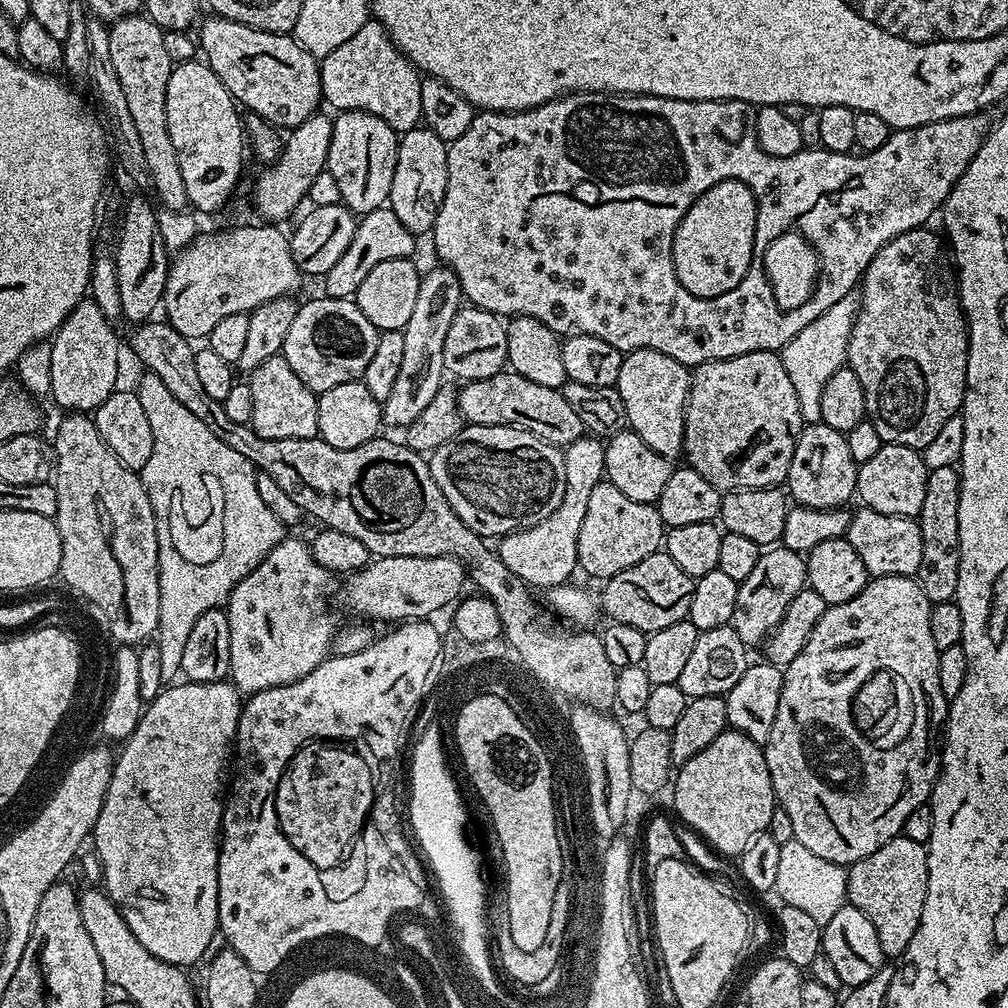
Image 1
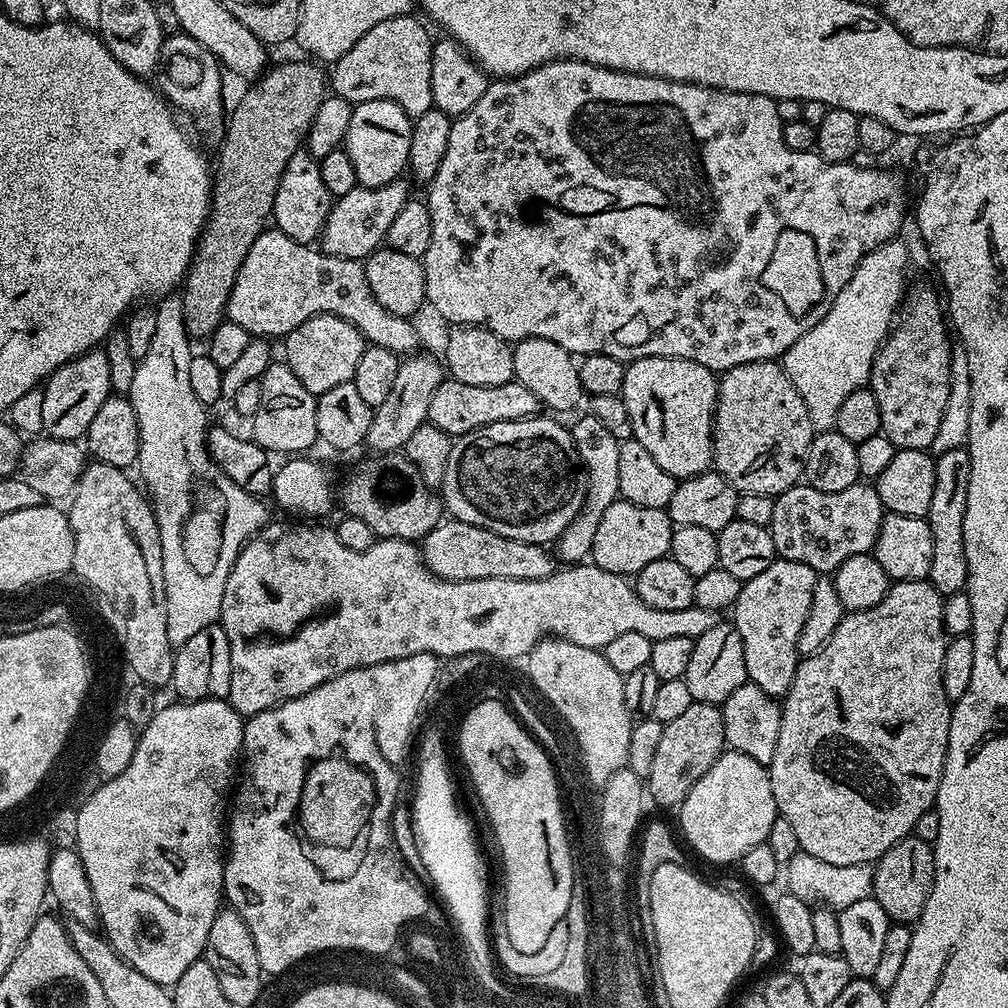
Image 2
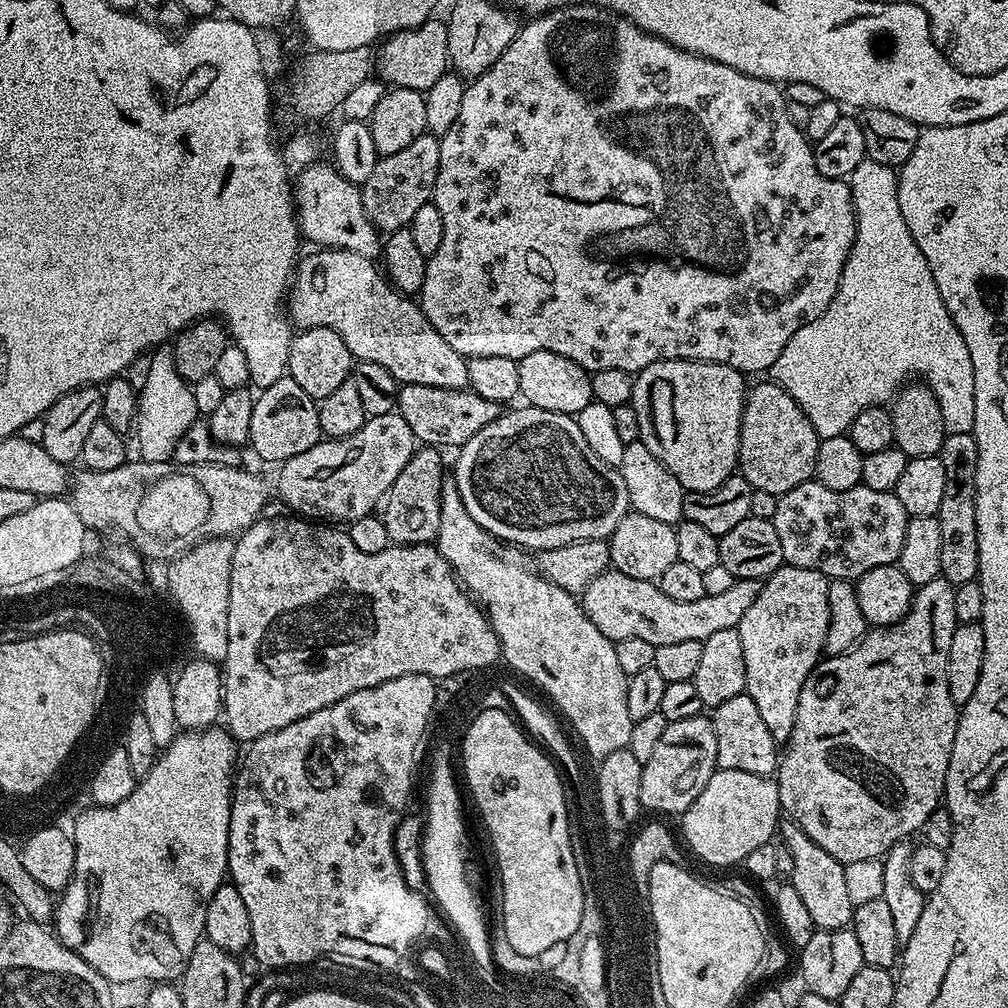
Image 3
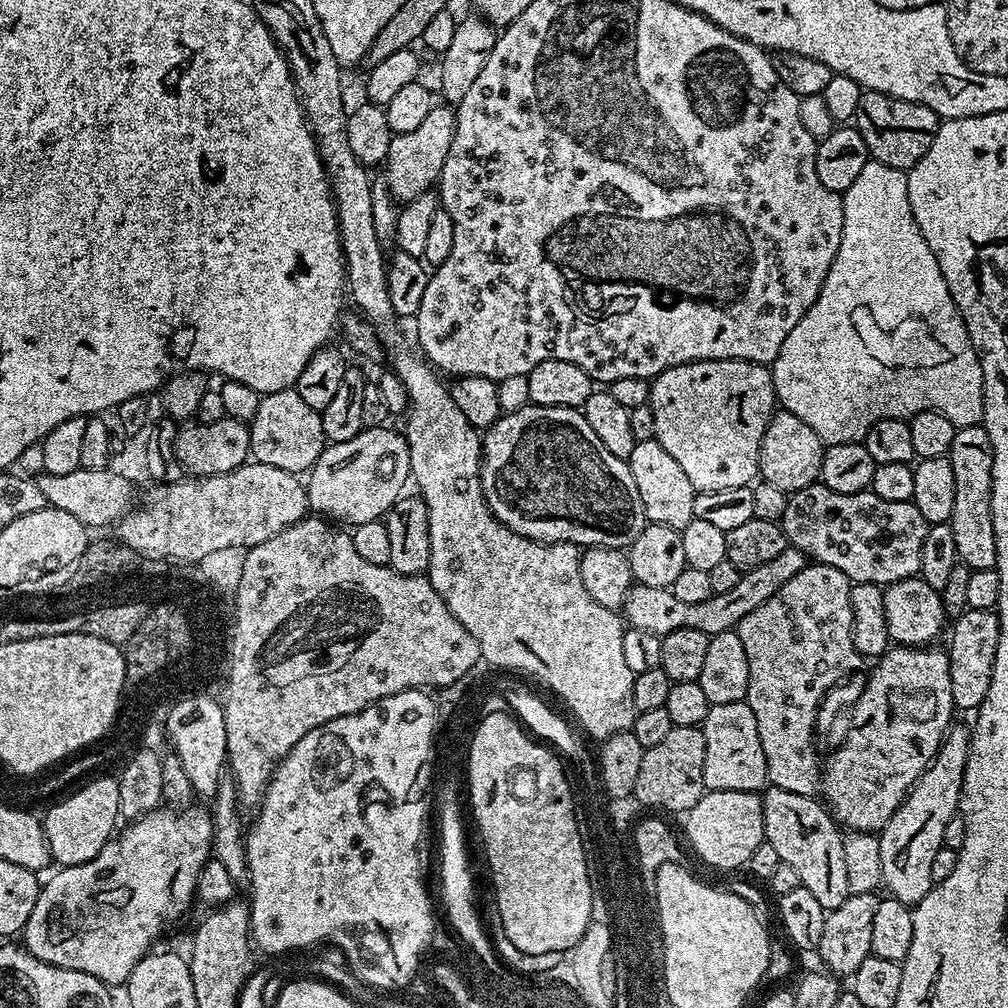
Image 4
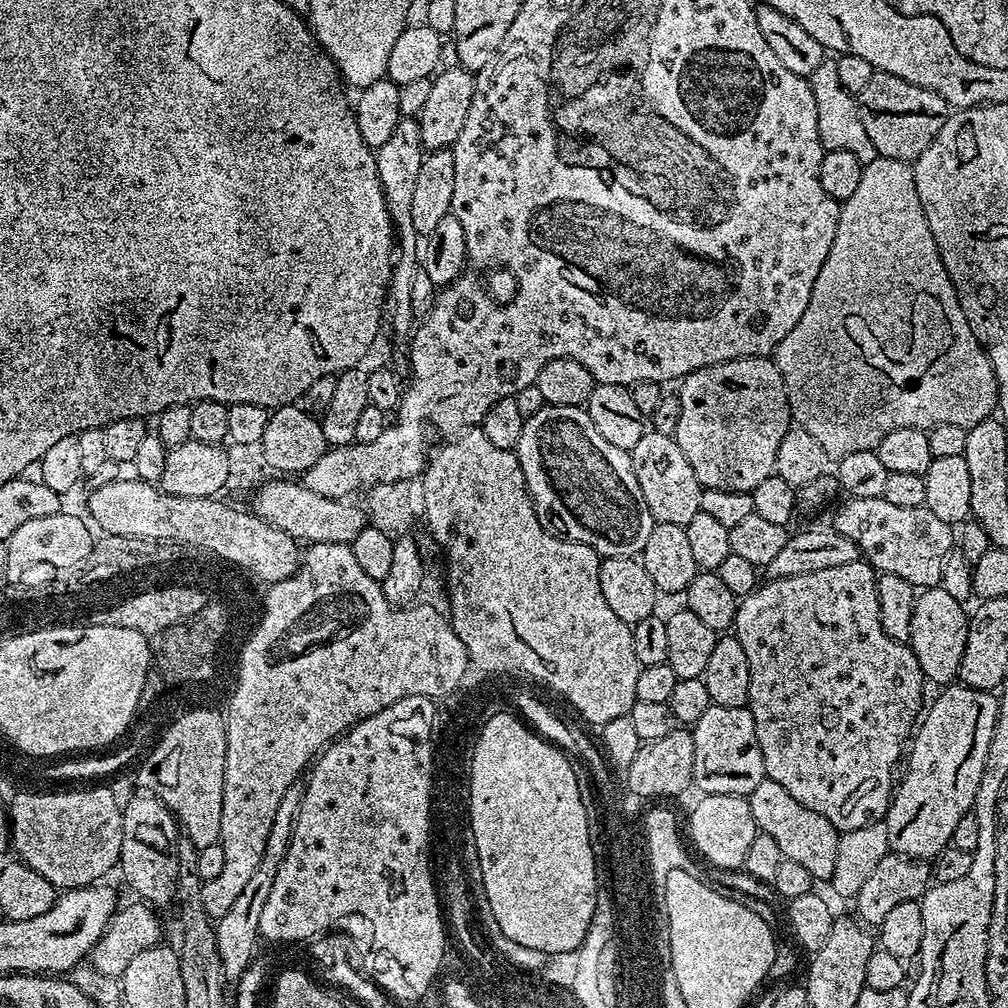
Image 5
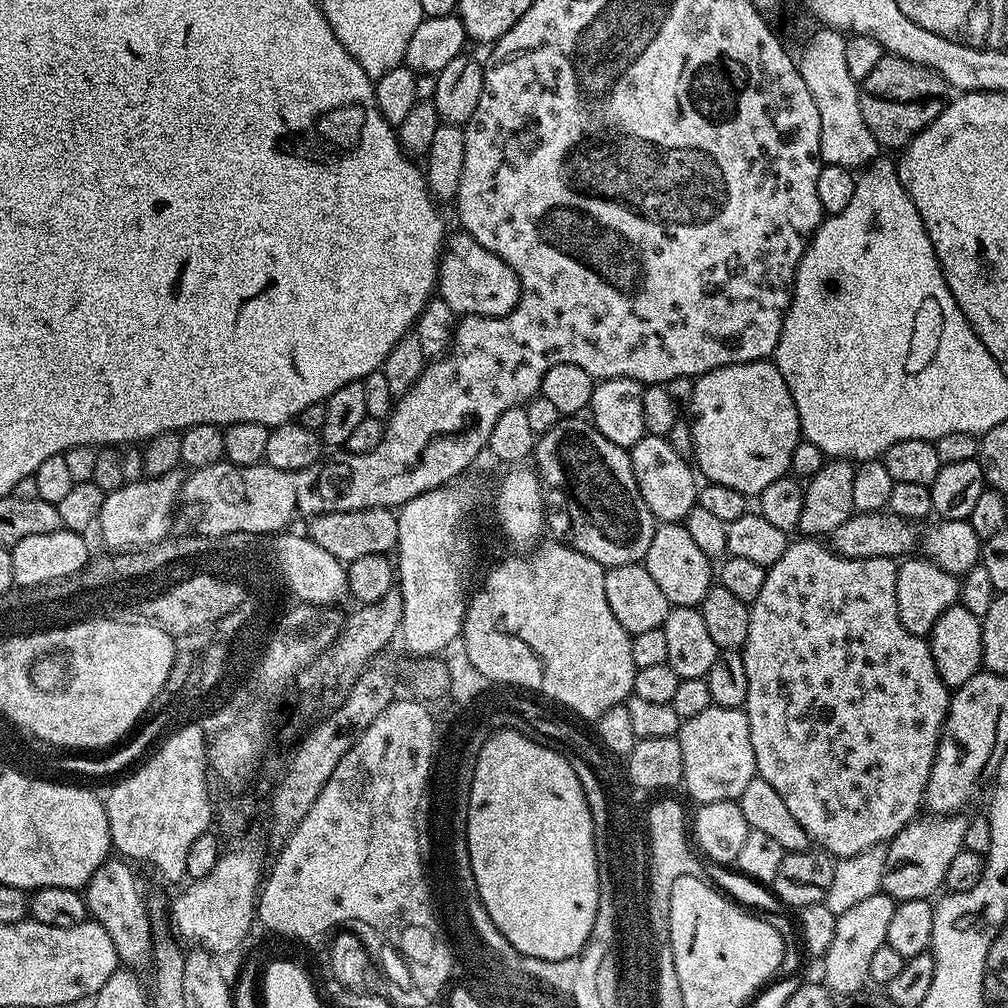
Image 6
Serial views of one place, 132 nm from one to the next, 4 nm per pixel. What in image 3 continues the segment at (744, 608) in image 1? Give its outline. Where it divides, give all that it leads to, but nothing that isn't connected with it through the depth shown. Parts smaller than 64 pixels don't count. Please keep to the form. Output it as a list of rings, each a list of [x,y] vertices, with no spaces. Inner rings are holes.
[[[785,564],[761,583],[758,598],[754,598],[750,610],[742,614],[739,630],[742,654],[746,657],[746,694],[754,698],[754,706],[758,706],[760,717],[765,720],[770,734],[778,742],[786,742],[790,738],[802,686],[822,659],[826,630],[830,626],[828,582],[829,577],[818,570]]]

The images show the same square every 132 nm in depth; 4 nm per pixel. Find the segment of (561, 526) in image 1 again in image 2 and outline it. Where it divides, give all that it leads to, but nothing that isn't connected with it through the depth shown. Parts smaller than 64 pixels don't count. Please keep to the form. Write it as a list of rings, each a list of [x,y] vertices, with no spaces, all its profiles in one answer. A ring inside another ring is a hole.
[[[584,414],[584,417],[582,417],[576,425],[571,425],[570,431],[572,433],[572,441],[574,442],[574,446],[576,447],[576,453],[579,454],[584,466],[586,479],[588,482],[588,493],[586,494],[586,498],[584,499],[584,508],[580,511],[580,513],[578,513],[578,515],[576,515],[576,517],[574,518],[574,522],[570,522],[570,526],[566,526],[566,530],[564,531],[564,533],[562,533],[562,535],[560,535],[558,541],[558,547],[560,547],[560,556],[562,559],[564,559],[563,563],[568,566],[587,561],[589,557],[591,557],[592,547],[594,546],[594,533],[598,530],[598,522],[602,522],[602,514],[606,510],[606,506],[610,506],[620,496],[620,487],[618,486],[618,450],[620,449],[620,441],[614,438],[614,434],[610,434],[610,430],[606,430],[606,426],[602,426],[602,422],[598,422],[598,418],[594,418],[590,414]]]

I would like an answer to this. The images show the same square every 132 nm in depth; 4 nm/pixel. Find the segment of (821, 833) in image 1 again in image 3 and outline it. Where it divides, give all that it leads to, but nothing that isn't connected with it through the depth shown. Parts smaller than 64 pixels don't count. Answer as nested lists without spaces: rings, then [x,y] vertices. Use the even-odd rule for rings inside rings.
[[[940,575],[930,582],[919,585],[912,593],[910,610],[898,622],[885,628],[872,628],[852,647],[850,652],[841,656],[829,656],[821,659],[816,669],[806,678],[802,694],[798,698],[798,710],[794,714],[794,726],[790,738],[782,748],[774,779],[778,786],[781,809],[787,819],[800,827],[830,858],[838,858],[842,865],[850,862],[863,862],[866,858],[879,860],[888,855],[895,844],[907,841],[923,829],[926,818],[941,807],[944,798],[946,770],[950,766],[950,750],[956,733],[958,705],[950,698],[950,686],[946,686],[946,657],[950,654],[950,637],[957,626],[954,614],[954,594],[956,585]]]

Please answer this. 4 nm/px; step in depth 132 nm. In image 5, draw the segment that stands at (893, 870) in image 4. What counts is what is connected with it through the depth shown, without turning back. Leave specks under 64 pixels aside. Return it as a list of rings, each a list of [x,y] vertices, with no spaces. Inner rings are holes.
[[[953,682],[937,692],[940,693],[937,694],[936,701],[927,705],[928,713],[926,708],[911,737],[902,775],[895,785],[888,812],[882,821],[886,826],[889,853],[921,862],[935,860],[943,848],[949,847],[954,830],[958,826],[958,818],[973,811],[978,786],[982,782],[982,770],[986,770],[986,758],[990,754],[990,742],[994,738],[1000,713],[996,692],[974,690],[959,682]]]

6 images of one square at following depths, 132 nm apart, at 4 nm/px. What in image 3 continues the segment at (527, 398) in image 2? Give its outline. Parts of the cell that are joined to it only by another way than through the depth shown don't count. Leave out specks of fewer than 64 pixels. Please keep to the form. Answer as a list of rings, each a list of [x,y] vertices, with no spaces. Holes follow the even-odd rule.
[[[405,384],[397,391],[396,407],[413,431],[413,438],[424,446],[459,446],[474,438],[482,426],[490,426],[502,411],[502,404],[482,398],[482,395],[469,390],[446,390],[438,386],[418,386]]]

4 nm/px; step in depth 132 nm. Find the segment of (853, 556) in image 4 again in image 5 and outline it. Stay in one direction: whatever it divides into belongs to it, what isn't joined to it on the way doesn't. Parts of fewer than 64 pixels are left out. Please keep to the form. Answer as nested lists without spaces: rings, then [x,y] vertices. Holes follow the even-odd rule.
[[[848,498],[833,514],[831,527],[850,538],[861,557],[877,573],[898,574],[917,590],[937,587],[942,578],[942,562],[954,546],[953,525],[942,522],[926,507],[894,506],[886,498]]]

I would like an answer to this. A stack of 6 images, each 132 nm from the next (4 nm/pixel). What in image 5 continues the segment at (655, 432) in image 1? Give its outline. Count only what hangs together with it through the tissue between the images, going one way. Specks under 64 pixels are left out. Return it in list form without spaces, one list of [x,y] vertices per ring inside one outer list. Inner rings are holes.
[[[747,356],[711,364],[685,376],[679,381],[678,388],[680,413],[674,439],[682,454],[686,454],[686,462],[690,462],[701,486],[731,492],[751,492],[758,482],[775,473],[778,442],[782,442],[794,424],[790,402],[786,398],[786,386],[775,359]]]

